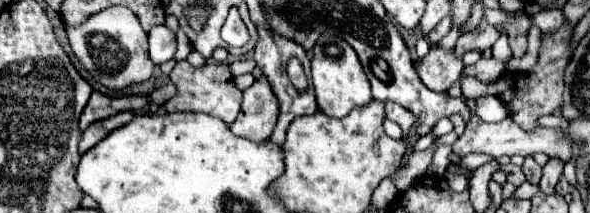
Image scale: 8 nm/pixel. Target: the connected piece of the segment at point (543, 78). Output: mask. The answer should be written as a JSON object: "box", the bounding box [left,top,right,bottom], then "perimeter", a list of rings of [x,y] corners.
{"box":[461,27,573,131],"perimeter":[[[561,27],[553,33],[541,33],[541,49],[539,49],[539,59],[535,63],[535,67],[527,73],[511,73],[505,71],[501,75],[501,79],[493,81],[493,83],[481,83],[473,77],[463,77],[461,85],[463,85],[463,97],[467,99],[475,99],[481,95],[495,95],[501,97],[503,103],[509,109],[509,117],[523,127],[525,131],[531,131],[537,127],[537,119],[541,115],[551,115],[555,111],[561,109],[563,105],[563,71],[571,59],[571,49],[569,47],[569,39],[573,35],[573,29],[569,27]]]}

